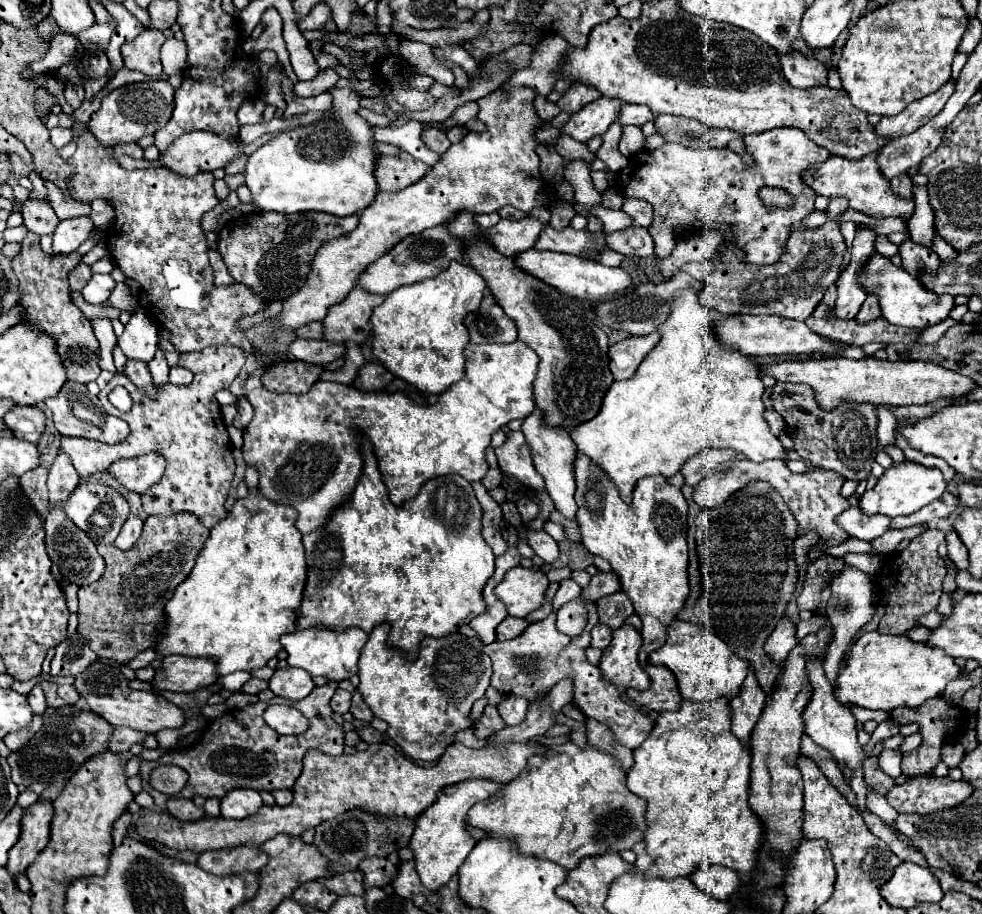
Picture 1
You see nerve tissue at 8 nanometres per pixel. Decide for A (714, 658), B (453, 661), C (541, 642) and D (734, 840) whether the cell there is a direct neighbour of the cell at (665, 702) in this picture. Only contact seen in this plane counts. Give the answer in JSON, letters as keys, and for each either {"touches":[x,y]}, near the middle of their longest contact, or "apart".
{"A":{"touches":[673,675]},"B":"apart","C":{"touches":[630,702]},"D":{"touches":[670,710]}}

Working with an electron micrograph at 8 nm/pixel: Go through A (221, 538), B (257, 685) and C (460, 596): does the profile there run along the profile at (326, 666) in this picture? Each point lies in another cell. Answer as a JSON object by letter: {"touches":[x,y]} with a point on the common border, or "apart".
{"A":{"touches":[283,634]},"B":"apart","C":{"touches":[335,630]}}

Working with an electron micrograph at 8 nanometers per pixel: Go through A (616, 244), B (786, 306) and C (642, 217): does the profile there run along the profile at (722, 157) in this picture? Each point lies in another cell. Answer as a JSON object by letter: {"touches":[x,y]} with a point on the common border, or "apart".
{"A":{"touches":[652,240]},"B":{"touches":[754,263]},"C":{"touches":[649,205]}}

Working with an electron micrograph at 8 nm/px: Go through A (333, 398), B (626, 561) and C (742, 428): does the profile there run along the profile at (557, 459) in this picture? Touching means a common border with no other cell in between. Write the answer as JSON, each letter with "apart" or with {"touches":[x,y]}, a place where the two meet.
{"A":{"touches":[529,413]},"B":{"touches":[575,483]},"C":{"touches":[572,442]}}

